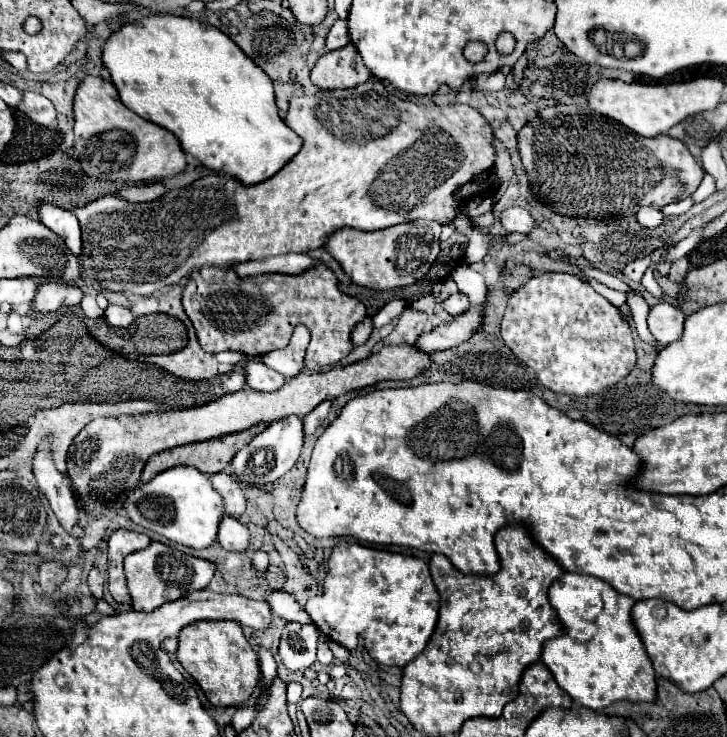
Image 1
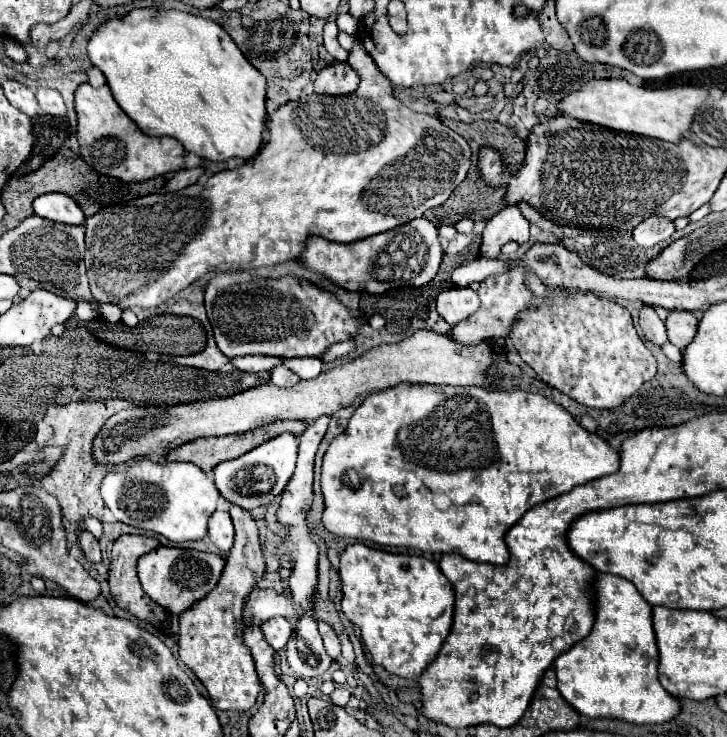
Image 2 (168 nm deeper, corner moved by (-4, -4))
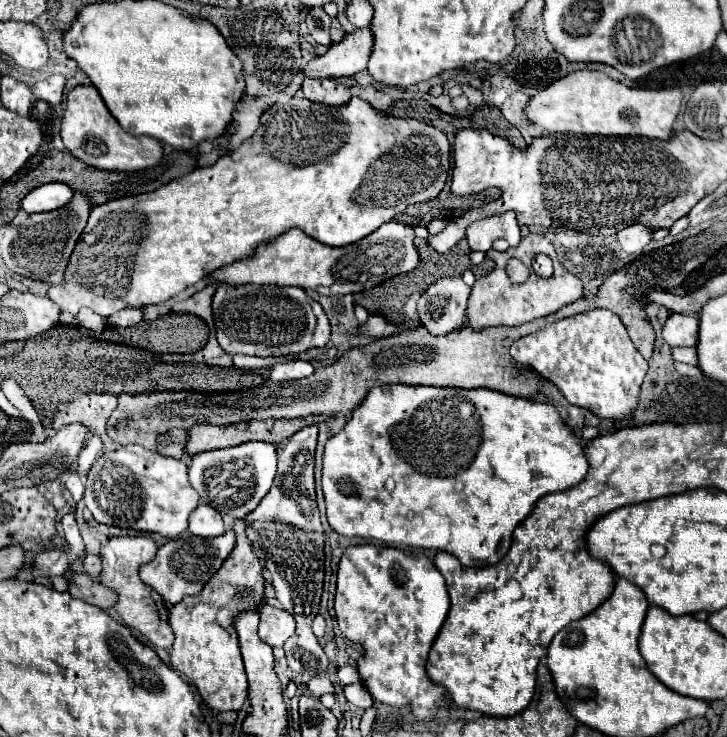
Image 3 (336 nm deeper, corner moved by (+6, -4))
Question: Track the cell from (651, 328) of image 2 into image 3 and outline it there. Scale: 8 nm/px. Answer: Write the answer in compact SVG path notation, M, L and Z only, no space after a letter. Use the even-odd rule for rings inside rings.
M673 348L673 358L677 362L685 362L685 364L697 364L697 352L695 348Z

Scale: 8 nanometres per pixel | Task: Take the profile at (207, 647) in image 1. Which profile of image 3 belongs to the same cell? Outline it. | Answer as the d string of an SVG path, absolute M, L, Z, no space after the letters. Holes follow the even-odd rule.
M243 520L233 522L231 530L237 534L237 544L229 554L229 560L225 560L199 594L187 596L169 610L169 624L175 634L175 642L169 650L171 664L199 690L203 702L215 712L241 710L247 700L247 676L231 620L239 612L259 608L265 578L245 528Z

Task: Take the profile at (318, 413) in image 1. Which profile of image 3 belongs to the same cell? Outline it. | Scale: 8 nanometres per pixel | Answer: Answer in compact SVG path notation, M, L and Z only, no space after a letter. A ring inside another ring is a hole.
M307 426L293 434L291 438L277 444L279 470L273 488L261 500L261 504L247 518L247 536L255 550L265 556L265 566L271 572L271 582L277 592L281 606L293 614L297 622L295 634L285 642L285 658L295 672L323 674L327 670L327 656L311 630L311 622L319 612L323 574L325 574L325 554L323 554L323 526L319 520L315 484L313 484L313 464L317 446L317 426Z

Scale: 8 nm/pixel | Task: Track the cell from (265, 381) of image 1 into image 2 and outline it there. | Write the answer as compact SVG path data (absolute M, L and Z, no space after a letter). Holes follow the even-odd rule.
M277 366L273 372L271 372L271 384L275 384L275 386L281 386L281 388L291 388L291 386L295 386L297 382L299 382L301 378L293 372L293 370L289 370L287 366Z

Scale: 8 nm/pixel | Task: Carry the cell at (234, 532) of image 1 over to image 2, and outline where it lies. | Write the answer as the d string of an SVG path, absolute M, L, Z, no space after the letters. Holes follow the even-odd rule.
M217 508L211 518L209 518L209 530L207 536L211 538L211 542L221 550L221 552L229 552L233 546L233 524L231 524L231 516L227 508Z

